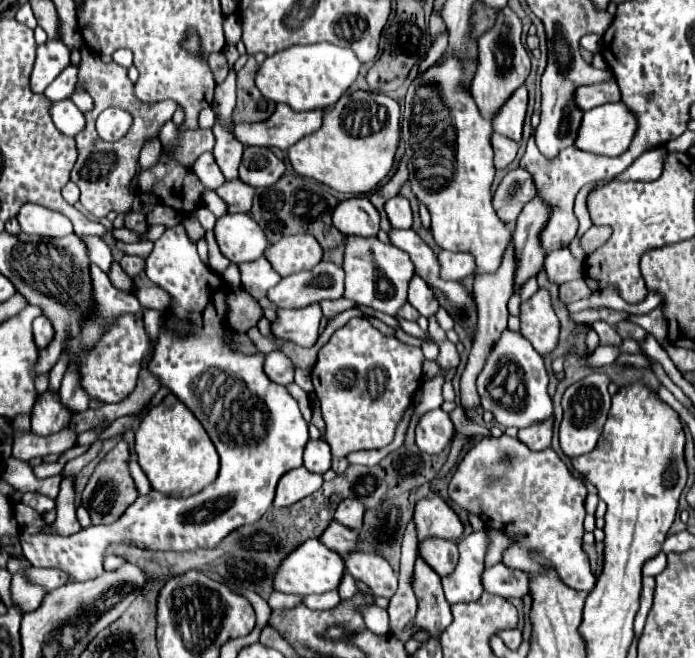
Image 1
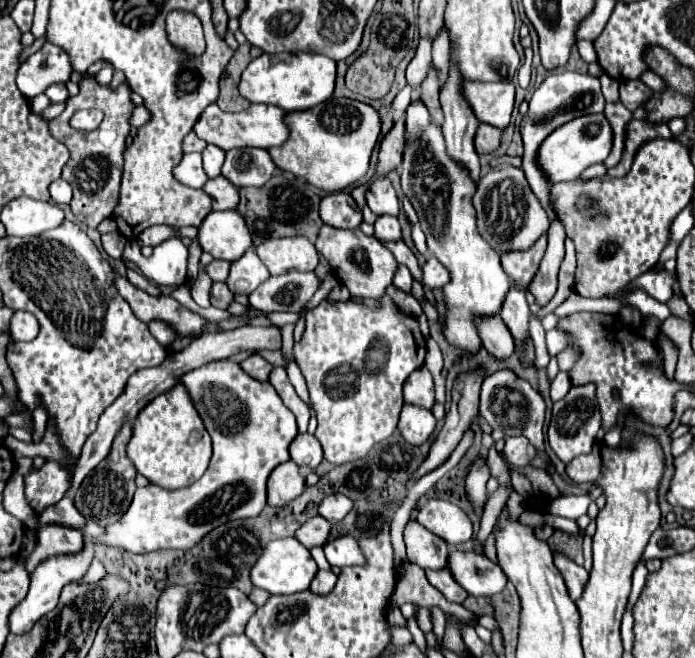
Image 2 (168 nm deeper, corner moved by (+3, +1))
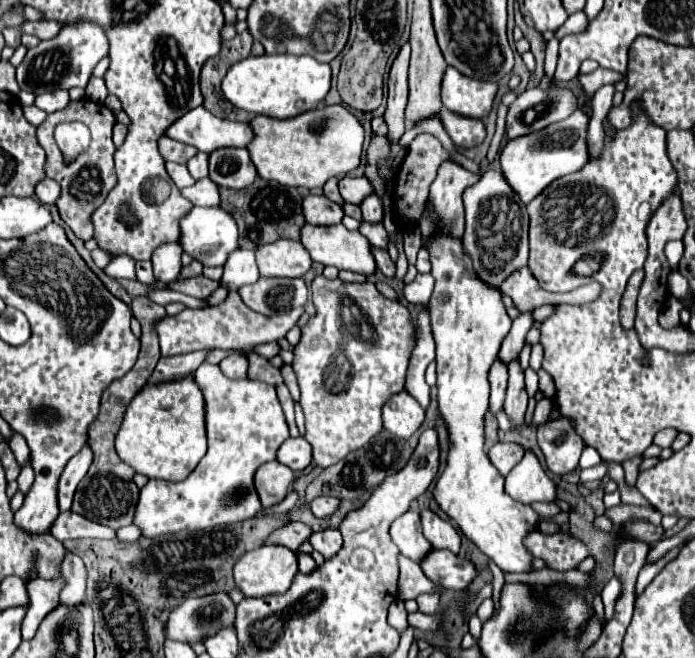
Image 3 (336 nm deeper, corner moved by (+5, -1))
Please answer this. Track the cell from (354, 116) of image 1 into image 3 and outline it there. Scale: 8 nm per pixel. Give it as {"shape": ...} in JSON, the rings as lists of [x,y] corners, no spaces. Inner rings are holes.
{"shape":[[[342,104],[320,106],[286,120],[256,116],[252,120],[252,128],[256,130],[256,138],[252,146],[248,146],[248,152],[260,178],[276,180],[284,186],[312,190],[322,188],[330,178],[344,176],[360,166],[364,126]]]}

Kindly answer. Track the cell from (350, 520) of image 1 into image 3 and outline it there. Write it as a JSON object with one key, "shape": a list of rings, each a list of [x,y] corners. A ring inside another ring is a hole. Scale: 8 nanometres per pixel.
{"shape":[[[318,496],[312,500],[310,504],[310,510],[316,518],[330,518],[340,506],[340,498],[334,498],[334,496]]]}

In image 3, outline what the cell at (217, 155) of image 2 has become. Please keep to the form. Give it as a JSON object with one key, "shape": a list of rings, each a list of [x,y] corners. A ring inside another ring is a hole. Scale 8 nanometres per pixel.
{"shape":[[[198,152],[194,158],[188,160],[188,170],[190,174],[200,180],[200,178],[206,178],[208,176],[208,154],[204,152]]]}

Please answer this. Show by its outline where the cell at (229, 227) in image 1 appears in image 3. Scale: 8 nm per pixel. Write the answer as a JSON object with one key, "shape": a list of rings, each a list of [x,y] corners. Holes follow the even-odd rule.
{"shape":[[[194,208],[184,222],[180,222],[180,246],[184,252],[188,252],[194,260],[200,260],[204,266],[224,266],[228,256],[238,248],[238,226],[232,214],[228,214],[222,208]]]}

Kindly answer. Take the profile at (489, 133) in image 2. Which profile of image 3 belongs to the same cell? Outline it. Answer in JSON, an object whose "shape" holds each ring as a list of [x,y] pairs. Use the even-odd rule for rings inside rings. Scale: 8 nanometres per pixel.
{"shape":[[[440,110],[442,124],[456,146],[460,148],[476,148],[486,138],[486,126],[476,118],[460,118],[460,114],[452,114],[450,110]]]}

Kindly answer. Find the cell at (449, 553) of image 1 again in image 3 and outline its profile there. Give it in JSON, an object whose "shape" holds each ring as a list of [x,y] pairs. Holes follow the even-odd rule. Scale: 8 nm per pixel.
{"shape":[[[414,510],[404,512],[400,518],[392,522],[390,536],[394,544],[400,548],[400,552],[418,564],[432,552],[432,544],[422,534],[420,514]]]}

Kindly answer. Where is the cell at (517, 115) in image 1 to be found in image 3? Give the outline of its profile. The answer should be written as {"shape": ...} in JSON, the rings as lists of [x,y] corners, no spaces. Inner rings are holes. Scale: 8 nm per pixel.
{"shape":[[[448,68],[442,80],[442,102],[448,110],[466,118],[484,118],[492,112],[498,84],[480,82]]]}

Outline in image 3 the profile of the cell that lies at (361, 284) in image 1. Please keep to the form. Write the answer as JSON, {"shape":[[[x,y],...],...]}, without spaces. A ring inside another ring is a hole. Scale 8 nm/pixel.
{"shape":[[[306,224],[304,230],[302,230],[300,242],[310,252],[312,260],[320,262],[324,266],[336,266],[338,270],[352,270],[352,272],[358,272],[358,274],[364,274],[364,276],[372,276],[378,270],[368,238],[364,238],[360,232],[348,230],[344,224],[336,224],[336,226]]]}

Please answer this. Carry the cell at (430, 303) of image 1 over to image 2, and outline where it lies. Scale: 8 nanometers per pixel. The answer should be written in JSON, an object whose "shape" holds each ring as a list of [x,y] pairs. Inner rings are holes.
{"shape":[[[398,266],[396,272],[394,272],[394,286],[404,290],[404,292],[410,292],[412,288],[412,276],[410,276],[410,270],[406,266]]]}

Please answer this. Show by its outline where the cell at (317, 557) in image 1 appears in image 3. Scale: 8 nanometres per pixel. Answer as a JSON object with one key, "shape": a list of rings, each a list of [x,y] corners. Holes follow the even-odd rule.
{"shape":[[[266,544],[256,550],[250,550],[234,566],[234,580],[248,598],[284,594],[290,588],[290,584],[294,582],[296,574],[298,574],[298,554],[284,546],[278,546],[278,544]]]}

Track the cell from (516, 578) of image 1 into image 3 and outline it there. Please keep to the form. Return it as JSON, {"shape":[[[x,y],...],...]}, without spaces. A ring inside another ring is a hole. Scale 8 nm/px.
{"shape":[[[432,550],[420,564],[424,574],[448,590],[466,590],[478,576],[478,568],[450,550]]]}

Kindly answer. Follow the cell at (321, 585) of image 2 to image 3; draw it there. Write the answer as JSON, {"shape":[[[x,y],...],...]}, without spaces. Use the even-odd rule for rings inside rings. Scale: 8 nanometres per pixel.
{"shape":[[[298,552],[300,556],[298,556],[298,564],[300,564],[300,572],[302,574],[312,574],[314,570],[316,570],[316,562],[314,562],[314,558],[310,556],[310,554],[302,554],[302,552]]]}

